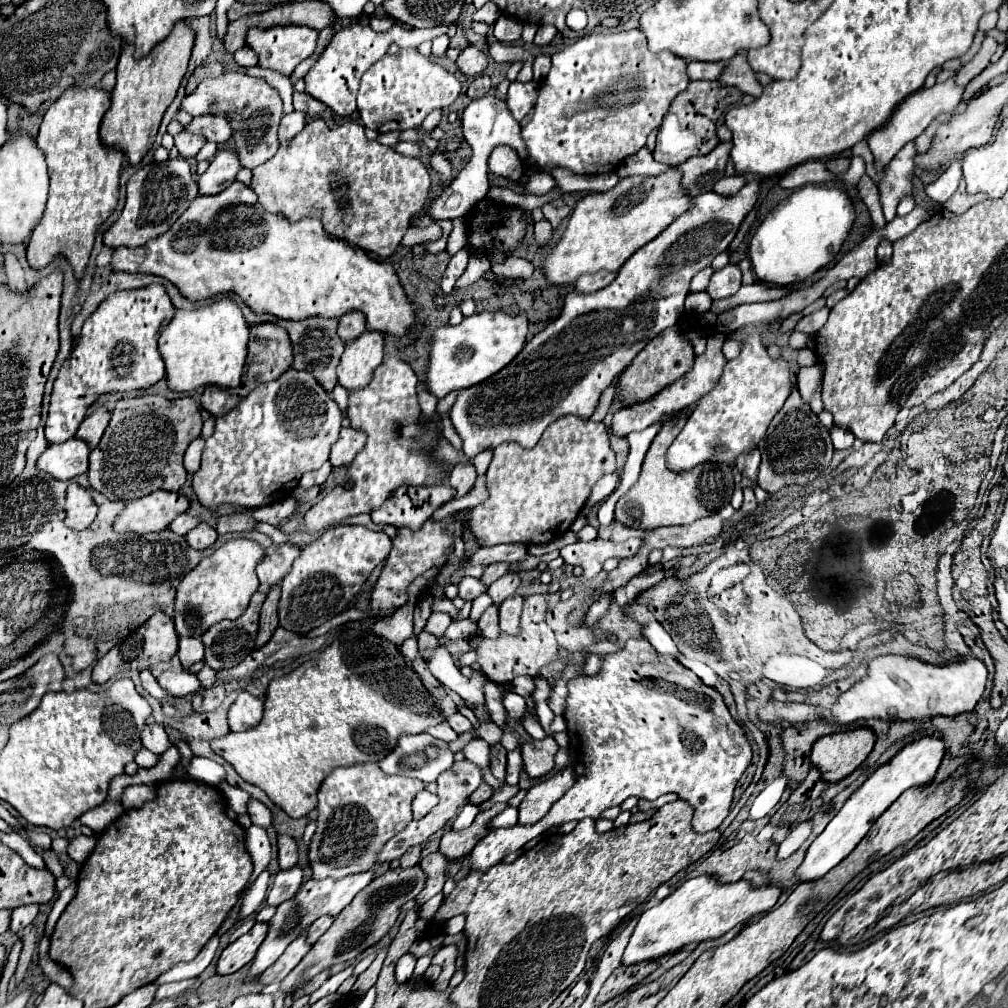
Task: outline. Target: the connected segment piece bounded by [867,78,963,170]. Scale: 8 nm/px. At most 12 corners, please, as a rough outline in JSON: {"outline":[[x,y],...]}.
{"outline":[[949,78],[917,90],[867,138],[883,170],[941,112],[957,108],[963,88]]}

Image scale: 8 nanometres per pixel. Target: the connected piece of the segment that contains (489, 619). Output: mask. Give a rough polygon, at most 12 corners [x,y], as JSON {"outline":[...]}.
{"outline":[[491,604],[481,620],[479,634],[495,638],[499,630],[497,606]]}

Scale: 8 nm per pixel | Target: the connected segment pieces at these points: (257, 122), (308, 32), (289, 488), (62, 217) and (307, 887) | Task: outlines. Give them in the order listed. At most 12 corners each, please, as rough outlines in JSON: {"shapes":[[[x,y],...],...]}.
{"shapes":[[[225,72],[181,102],[227,114],[241,164],[279,148],[283,102],[263,78]],[[307,26],[251,28],[259,64],[285,76],[315,52]],[[289,368],[217,418],[197,500],[261,508],[321,468],[335,400]],[[69,88],[37,146],[49,202],[27,244],[35,270],[83,278],[119,202],[123,154],[101,144],[111,96]],[[373,872],[309,880],[269,920],[255,980],[319,916],[337,916]]]}

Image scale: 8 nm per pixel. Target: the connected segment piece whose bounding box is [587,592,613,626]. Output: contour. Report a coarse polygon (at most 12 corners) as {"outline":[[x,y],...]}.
{"outline":[[613,594],[593,602],[587,612],[587,624],[595,626],[597,620],[607,612]]}

